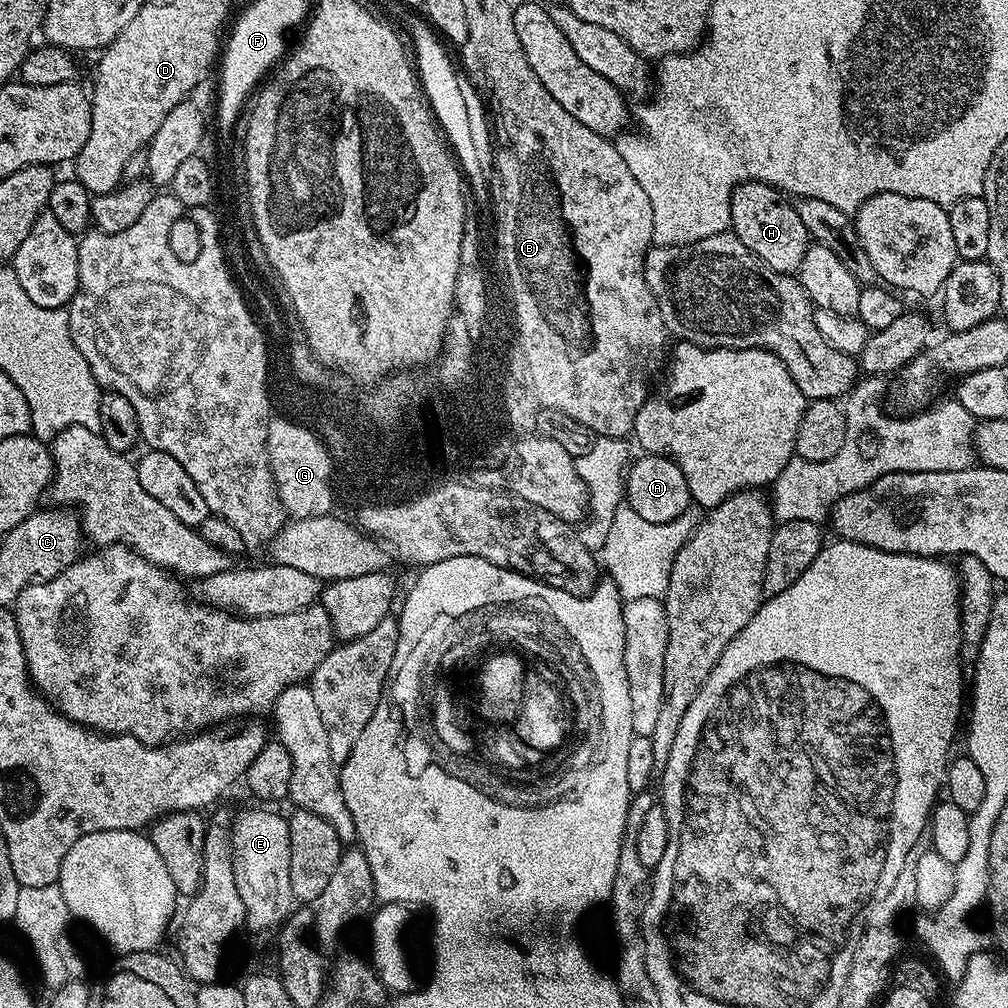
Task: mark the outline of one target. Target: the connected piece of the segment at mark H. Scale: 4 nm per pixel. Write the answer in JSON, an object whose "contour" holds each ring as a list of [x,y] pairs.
{"contour":[[[745,179],[730,198],[730,230],[740,239],[742,246],[758,254],[770,270],[785,274],[799,273],[810,237],[806,226],[802,226],[802,218],[798,218],[795,203],[780,189],[760,180]]]}

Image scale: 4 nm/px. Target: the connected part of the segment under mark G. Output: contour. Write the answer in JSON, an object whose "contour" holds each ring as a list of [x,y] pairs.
{"contour":[[[289,418],[268,421],[268,461],[280,495],[280,505],[289,517],[301,520],[327,516],[332,508],[332,468],[334,461],[327,446],[311,428]]]}

